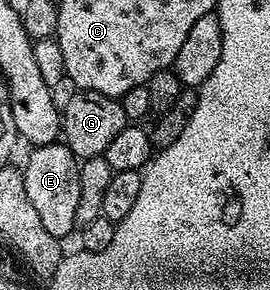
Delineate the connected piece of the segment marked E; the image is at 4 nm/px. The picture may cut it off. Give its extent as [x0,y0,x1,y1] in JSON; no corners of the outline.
[22,142,81,238]

